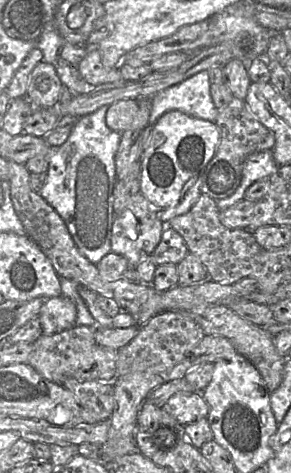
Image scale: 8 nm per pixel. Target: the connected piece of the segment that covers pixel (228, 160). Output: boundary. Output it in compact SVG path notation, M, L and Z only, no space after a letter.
M234 97L227 107L218 111L214 123L219 129L220 141L204 170L200 186L201 193L215 201L227 198L236 191L242 179L243 164L251 154L272 150L275 145L274 133L254 117L244 100Z

